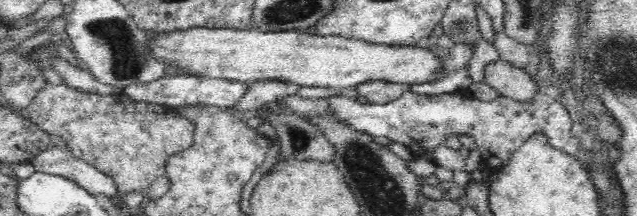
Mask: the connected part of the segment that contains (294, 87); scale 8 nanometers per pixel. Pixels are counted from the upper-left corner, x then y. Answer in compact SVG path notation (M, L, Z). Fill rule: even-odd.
M284 79L259 80L249 85L249 94L235 108L239 112L257 110L266 103L294 96L299 88L301 88L300 83L285 82Z

